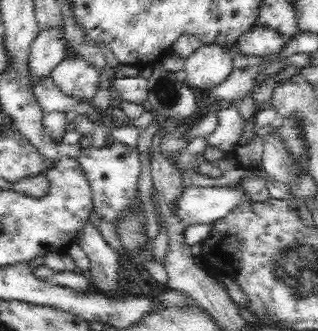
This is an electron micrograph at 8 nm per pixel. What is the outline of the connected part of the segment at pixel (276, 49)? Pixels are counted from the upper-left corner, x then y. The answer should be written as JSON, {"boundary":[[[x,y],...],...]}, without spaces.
{"boundary":[[[258,27],[241,38],[239,50],[243,54],[262,58],[278,56],[283,53],[287,40],[288,38],[278,31],[266,27]]]}

